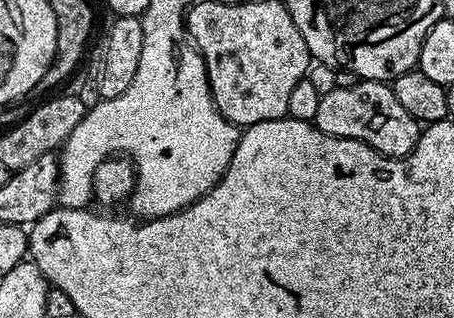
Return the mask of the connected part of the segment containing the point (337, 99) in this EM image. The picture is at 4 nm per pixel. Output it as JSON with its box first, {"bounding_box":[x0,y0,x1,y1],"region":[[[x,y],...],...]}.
{"bounding_box":[314,80,422,158],"region":[[[361,80],[352,88],[336,86],[334,92],[322,94],[314,124],[329,136],[357,138],[387,158],[406,157],[416,147],[422,129],[421,123],[398,104],[389,83],[367,80]]]}

